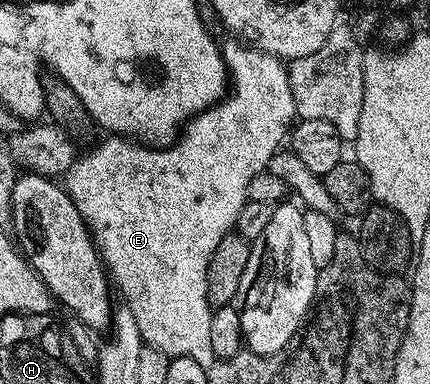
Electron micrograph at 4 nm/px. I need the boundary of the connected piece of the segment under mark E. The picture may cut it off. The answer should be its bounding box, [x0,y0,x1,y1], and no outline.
[62,41,297,368]

